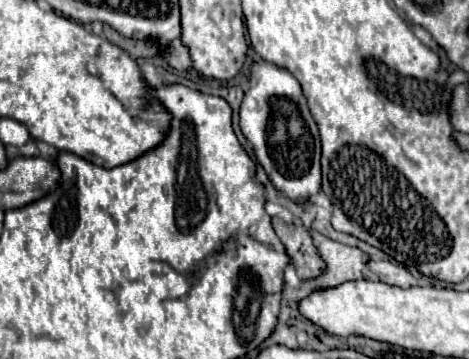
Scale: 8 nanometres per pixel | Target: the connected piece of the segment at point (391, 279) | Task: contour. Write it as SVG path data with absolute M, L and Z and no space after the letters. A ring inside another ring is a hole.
M370 261L368 263L368 269L382 281L382 283L388 283L388 285L398 285L398 287L416 287L420 285L418 279L404 267L404 265L394 265L390 261Z

